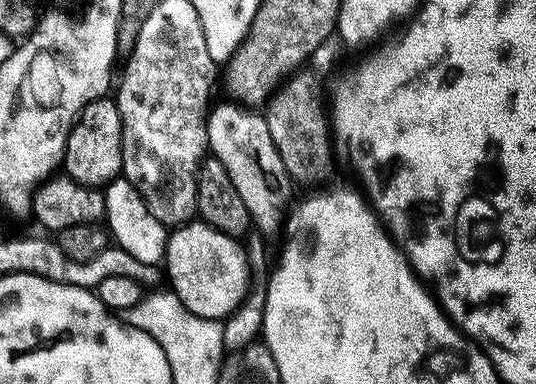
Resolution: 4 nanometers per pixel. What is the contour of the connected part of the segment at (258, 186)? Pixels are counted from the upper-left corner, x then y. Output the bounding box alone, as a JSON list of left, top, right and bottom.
[208,103,294,234]

